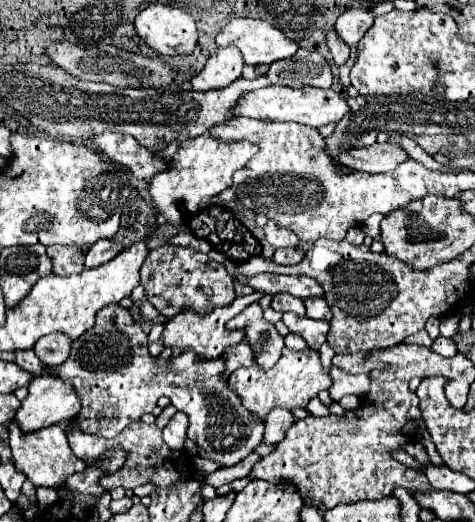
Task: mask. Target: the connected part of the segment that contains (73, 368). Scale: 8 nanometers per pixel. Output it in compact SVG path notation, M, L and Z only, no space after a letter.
M108 304L96 314L96 324L72 342L68 360L62 362L60 366L44 366L42 374L46 372L52 376L58 376L62 382L70 384L76 396L80 398L82 408L76 414L76 418L68 426L64 426L66 434L80 430L92 436L98 434L102 438L114 438L128 424L138 422L142 414L152 412L152 406L156 406L156 400L160 396L168 396L172 404L190 418L188 438L196 442L198 456L210 458L220 466L234 466L240 460L244 460L262 442L262 422L250 422L250 418L246 418L246 410L242 410L238 396L226 390L226 378L220 378L222 370L224 370L222 358L214 362L196 362L194 354L180 354L180 356L174 356L172 360L152 358L148 354L146 332L142 330L140 324L134 322L130 310L122 308L120 304Z

